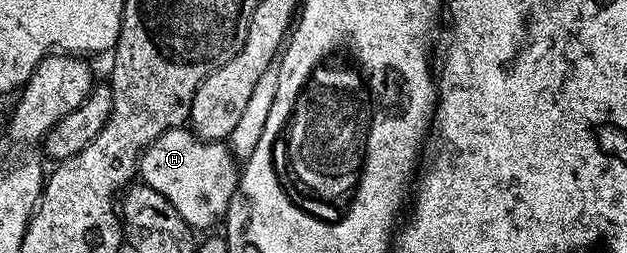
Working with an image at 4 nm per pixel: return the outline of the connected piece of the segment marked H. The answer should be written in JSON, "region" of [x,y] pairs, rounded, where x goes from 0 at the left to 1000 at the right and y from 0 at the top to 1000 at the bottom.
{"region":[[[300,498],[276,502],[225,601],[222,708],[230,735],[260,763],[300,897],[332,917],[365,838],[381,711],[381,632],[357,561],[316,549]]]}

